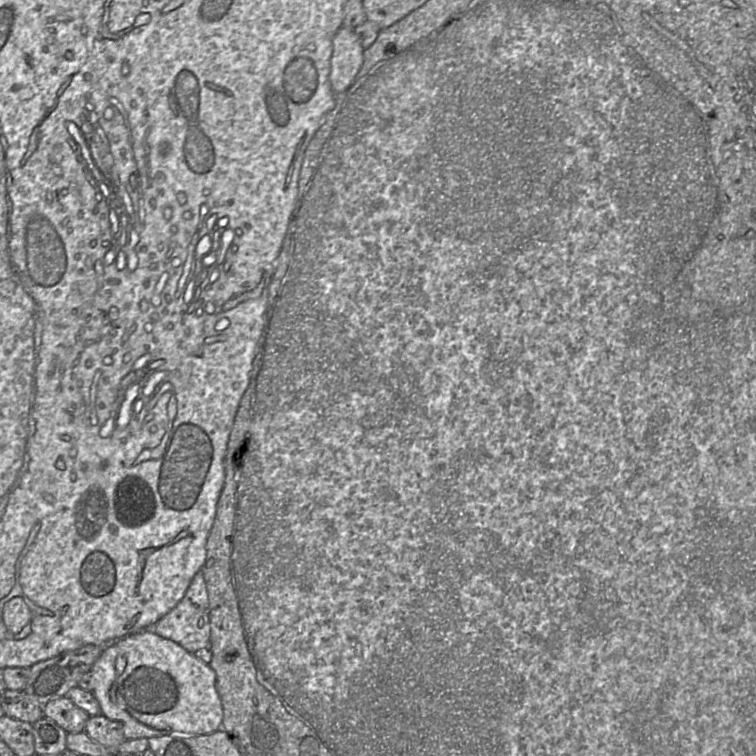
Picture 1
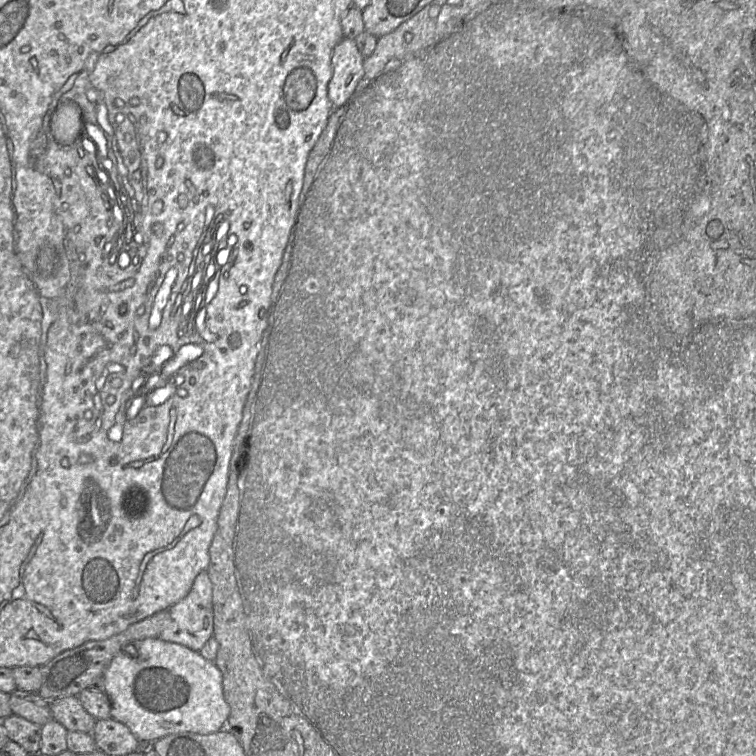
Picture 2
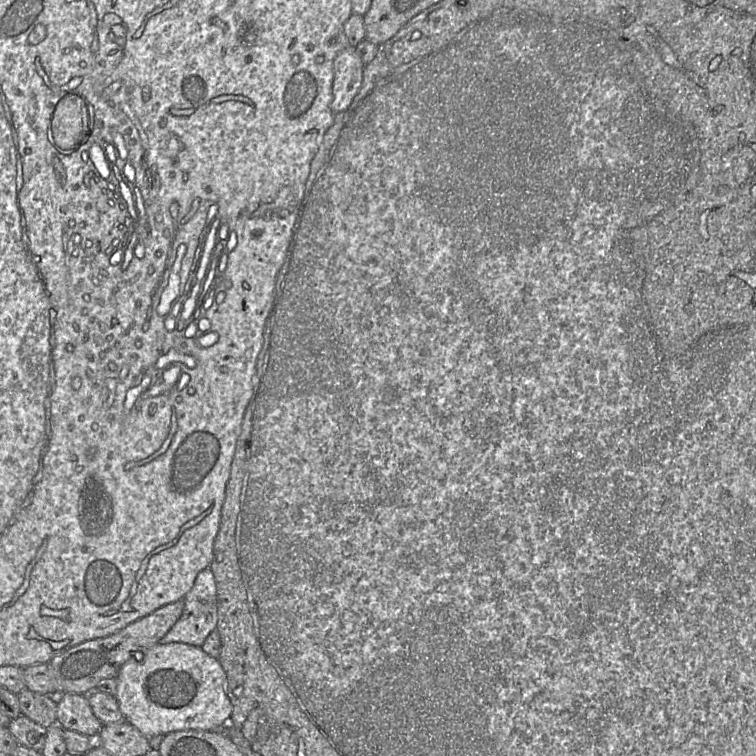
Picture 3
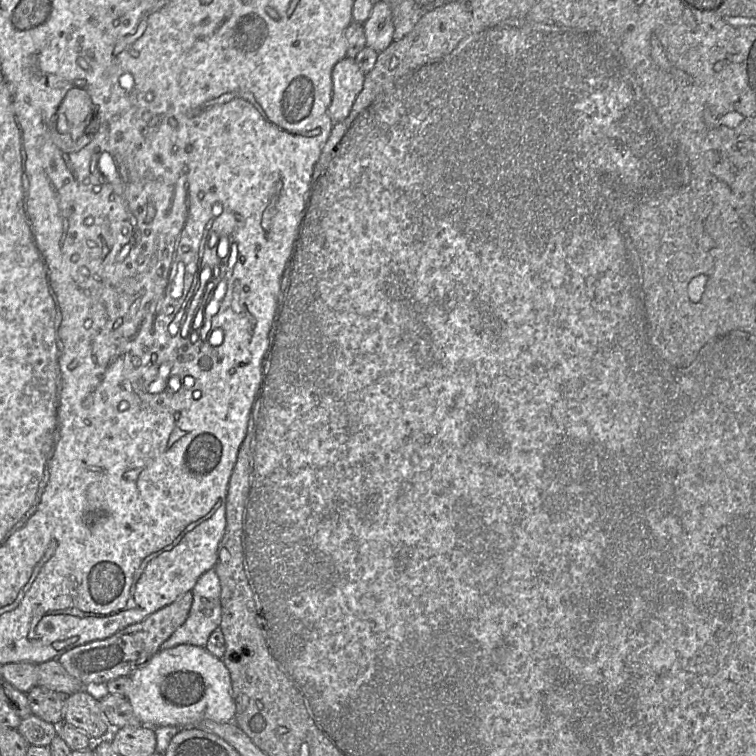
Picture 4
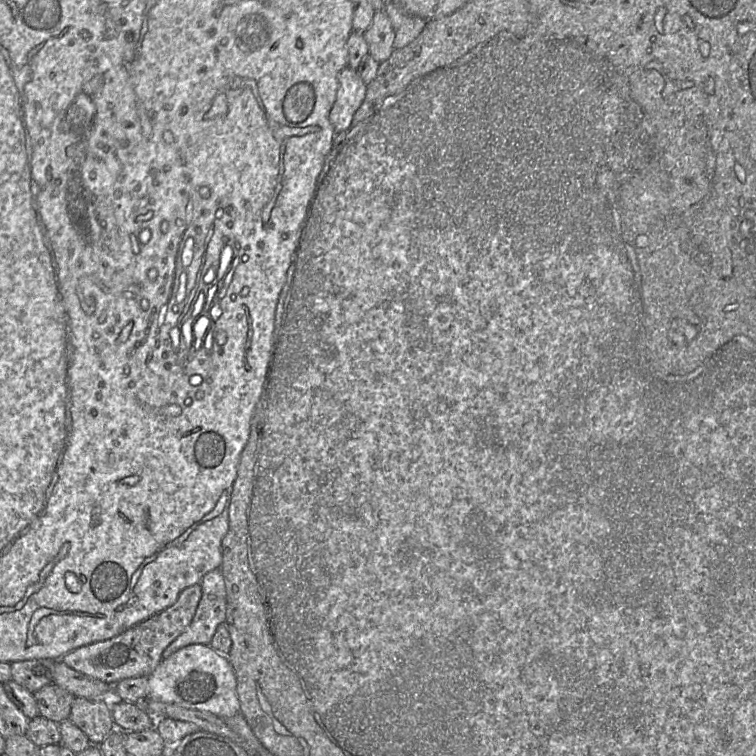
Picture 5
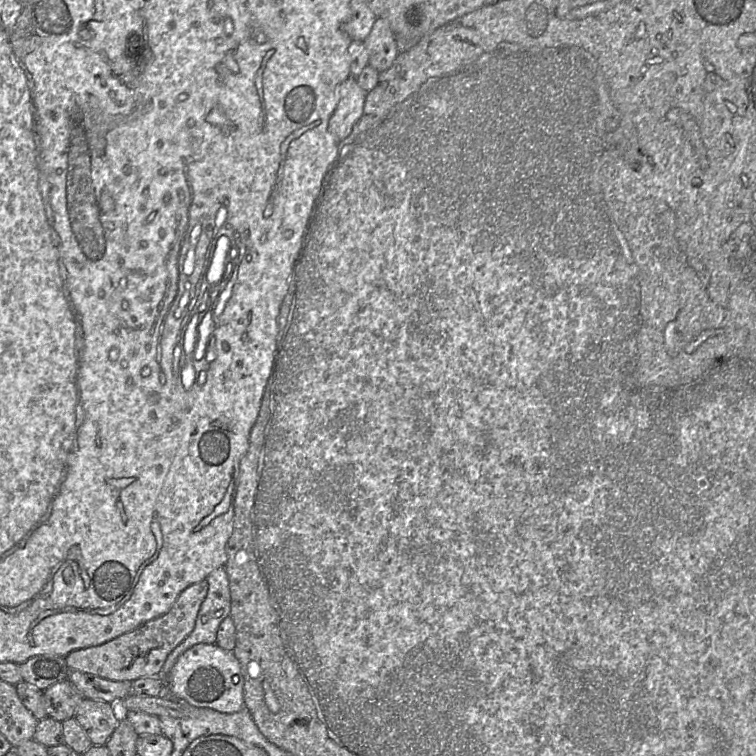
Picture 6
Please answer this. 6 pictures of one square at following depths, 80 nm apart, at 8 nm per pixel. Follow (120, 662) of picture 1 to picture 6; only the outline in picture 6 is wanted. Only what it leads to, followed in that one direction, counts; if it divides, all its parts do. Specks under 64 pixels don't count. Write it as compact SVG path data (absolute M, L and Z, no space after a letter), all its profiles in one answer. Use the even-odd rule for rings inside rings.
M200 643L186 650L177 659L165 682L168 695L194 707L211 708L222 713L235 713L245 707L240 663L233 652L216 644Z

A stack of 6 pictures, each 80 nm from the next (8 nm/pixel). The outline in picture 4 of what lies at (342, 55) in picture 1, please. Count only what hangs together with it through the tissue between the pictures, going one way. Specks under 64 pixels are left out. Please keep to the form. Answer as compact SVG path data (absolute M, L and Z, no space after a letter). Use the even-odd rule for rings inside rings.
M347 56L334 65L332 80L332 100L328 109L334 125L348 117L363 89L365 74L355 60Z

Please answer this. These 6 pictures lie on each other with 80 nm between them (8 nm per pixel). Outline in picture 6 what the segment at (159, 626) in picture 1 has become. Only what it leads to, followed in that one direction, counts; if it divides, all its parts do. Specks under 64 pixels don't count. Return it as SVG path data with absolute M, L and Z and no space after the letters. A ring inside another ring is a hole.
M224 567L212 571L207 579L208 592L198 612L193 631L168 655L161 676L167 678L179 656L200 643L215 644L220 623L230 615L229 579Z

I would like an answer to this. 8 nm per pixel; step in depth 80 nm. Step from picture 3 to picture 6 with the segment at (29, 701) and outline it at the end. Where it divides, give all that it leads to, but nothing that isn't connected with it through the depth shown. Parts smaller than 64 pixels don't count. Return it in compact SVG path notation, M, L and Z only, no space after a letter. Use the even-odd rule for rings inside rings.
M69 680L58 682L43 691L48 717L63 722L75 716L77 706L84 699Z

